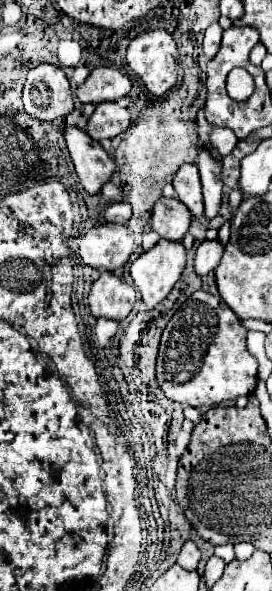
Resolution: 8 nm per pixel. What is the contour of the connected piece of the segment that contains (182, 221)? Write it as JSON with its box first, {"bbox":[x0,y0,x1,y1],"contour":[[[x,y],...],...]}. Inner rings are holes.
{"bbox":[152,198,192,240],"contour":[[[160,198],[152,210],[152,230],[168,240],[182,240],[190,222],[192,214],[178,198]]]}

